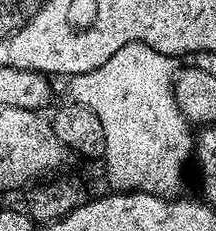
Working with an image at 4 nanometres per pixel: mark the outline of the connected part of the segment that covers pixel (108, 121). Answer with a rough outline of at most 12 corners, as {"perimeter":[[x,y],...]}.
{"perimeter":[[127,44],[71,77],[108,188],[172,198],[194,132],[173,57]]}

